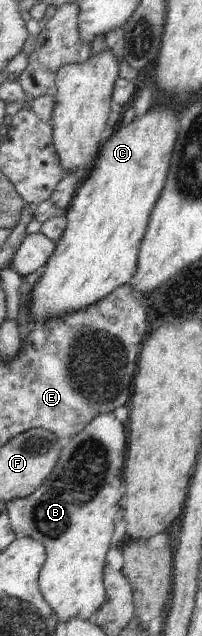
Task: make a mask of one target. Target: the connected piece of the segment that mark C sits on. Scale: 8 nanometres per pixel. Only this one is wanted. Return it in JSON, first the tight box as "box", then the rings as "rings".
{"box":[27,106,177,324],"rings":[[[155,106],[127,125],[119,122],[108,131],[89,176],[82,181],[66,210],[67,225],[58,244],[55,244],[54,252],[46,261],[46,270],[31,290],[27,305],[32,324],[82,311],[97,304],[118,287],[129,284],[136,272],[140,243],[153,206],[165,185],[176,142],[177,118],[170,107]]]}

